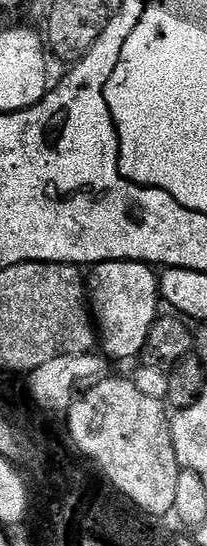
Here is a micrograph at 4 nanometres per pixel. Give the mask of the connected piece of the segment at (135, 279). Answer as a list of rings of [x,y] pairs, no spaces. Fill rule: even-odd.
[[[108,260],[102,264],[92,265],[91,274],[87,276],[87,297],[99,329],[99,344],[104,355],[113,360],[137,360],[145,349],[147,334],[159,315],[159,276],[150,265],[140,264],[138,260]]]

